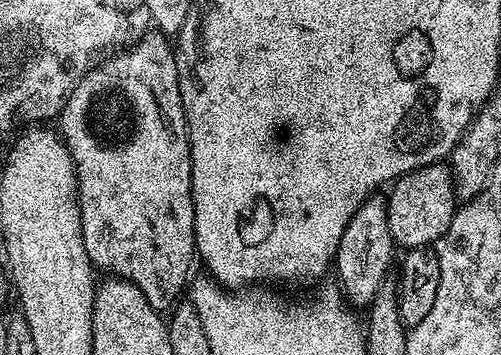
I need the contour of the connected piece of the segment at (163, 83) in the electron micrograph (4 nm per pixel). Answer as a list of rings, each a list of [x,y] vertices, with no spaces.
[[[159,32],[151,33],[142,35],[137,46],[129,45],[127,48],[108,56],[113,56],[113,58],[105,57],[99,64],[93,65],[92,69],[81,78],[80,83],[64,99],[58,111],[58,119],[60,118],[58,133],[68,146],[72,163],[76,169],[76,190],[80,193],[82,240],[86,244],[86,252],[90,256],[93,267],[97,271],[108,270],[104,272],[126,279],[130,284],[134,284],[139,288],[142,296],[146,296],[146,300],[155,310],[168,312],[175,307],[178,299],[183,295],[180,293],[183,290],[185,293],[190,282],[190,275],[193,273],[193,271],[191,272],[192,258],[194,262],[197,257],[196,233],[194,232],[194,200],[192,199],[192,161],[190,160],[188,125],[182,108],[182,96],[178,92],[176,51],[169,35]]]

